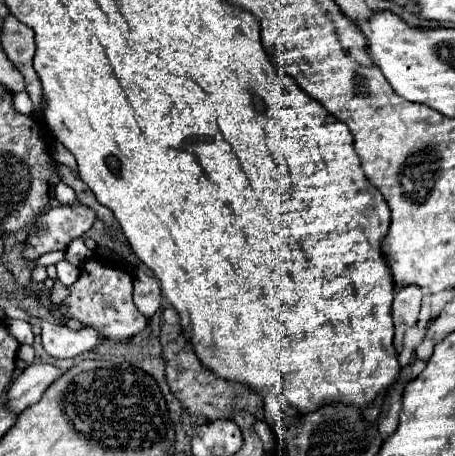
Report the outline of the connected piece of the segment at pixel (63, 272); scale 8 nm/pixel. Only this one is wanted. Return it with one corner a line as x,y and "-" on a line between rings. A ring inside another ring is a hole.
61,260
57,264
57,278
59,278
61,284
71,286
79,278
79,268
73,266
73,264
69,264
69,262
65,262
65,260

